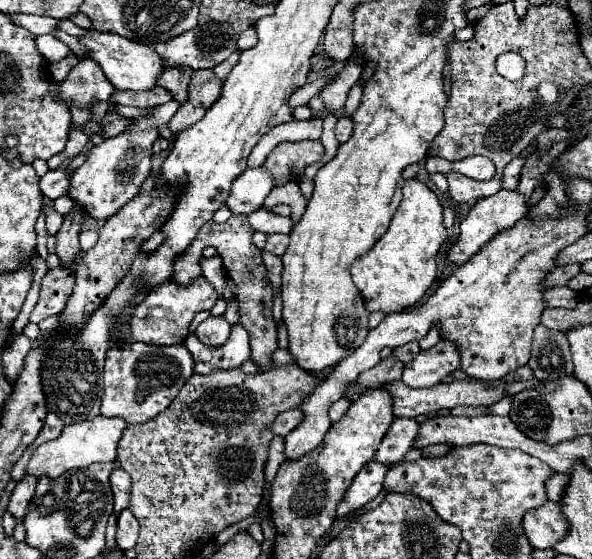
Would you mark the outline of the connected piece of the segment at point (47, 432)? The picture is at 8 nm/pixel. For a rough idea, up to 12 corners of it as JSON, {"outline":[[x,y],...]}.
{"outline":[[49,413],[33,449],[45,441],[57,439],[63,431],[63,421]]}

